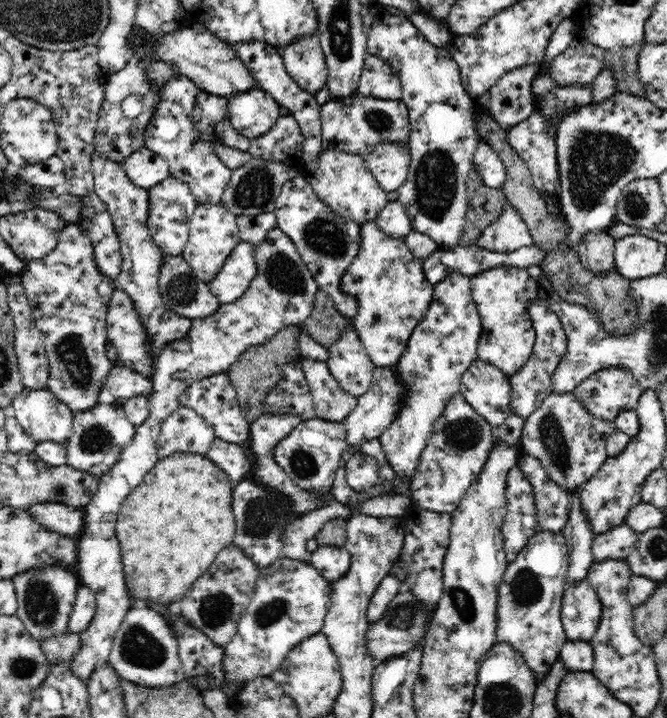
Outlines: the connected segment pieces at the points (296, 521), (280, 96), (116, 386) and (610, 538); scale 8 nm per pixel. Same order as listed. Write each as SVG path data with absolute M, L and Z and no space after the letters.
M331 502L319 509L312 509L308 513L292 519L285 527L283 532L283 545L281 555L290 559L300 561L309 560L309 550L306 542L315 538L315 534L328 522L336 517L350 518L350 509L346 503Z
M238 41L230 45L253 75L257 87L270 93L280 103L280 106L286 106L288 112L300 125L300 130L304 135L304 144L302 144L301 157L297 165L301 168L306 167L308 163L315 162L316 158L323 152L320 105L316 101L315 95L302 90L288 74L284 61L282 61L282 55L280 55L281 48L264 41Z
M116 364L102 382L100 392L107 388L116 399L125 400L146 394L152 396L152 379L142 377L140 373L134 371L132 367L125 367L122 364Z
M626 523L596 534L592 545L593 560L625 560L632 552L636 540L638 533Z

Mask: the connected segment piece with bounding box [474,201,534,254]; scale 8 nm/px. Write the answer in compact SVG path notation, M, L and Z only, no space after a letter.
M504 203L502 215L496 222L483 230L474 246L483 250L508 254L520 248L533 245L534 240L522 216L510 205Z

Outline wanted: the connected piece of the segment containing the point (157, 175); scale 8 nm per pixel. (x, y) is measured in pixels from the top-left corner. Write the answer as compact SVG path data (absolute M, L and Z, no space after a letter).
M145 146L132 152L122 165L128 178L140 188L154 188L171 176L168 161Z

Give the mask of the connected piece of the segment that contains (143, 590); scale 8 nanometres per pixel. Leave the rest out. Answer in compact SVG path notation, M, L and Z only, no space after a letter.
M174 453L160 459L120 506L116 516L116 538L120 541L120 553L124 563L124 583L130 600L157 601L161 604L174 602L176 605L200 578L216 556L234 540L236 517L232 510L234 485L224 469L196 453Z

